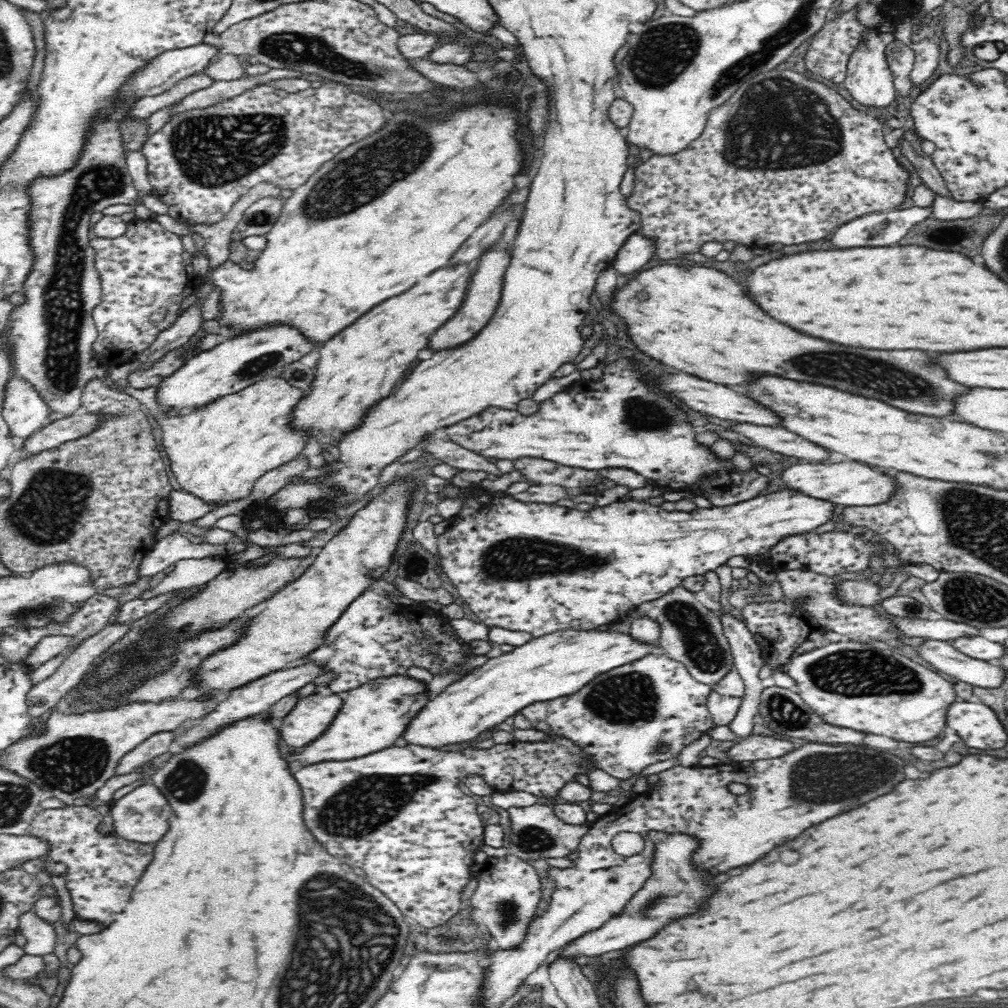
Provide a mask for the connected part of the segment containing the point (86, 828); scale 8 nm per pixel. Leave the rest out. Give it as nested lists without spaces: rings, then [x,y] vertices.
[[[88,805],[40,808],[27,834],[48,843],[46,854],[52,865],[60,862],[66,866],[63,876],[72,900],[74,918],[107,927],[129,907],[134,887],[152,862],[155,843],[132,842],[112,832],[103,832],[99,826],[104,819],[95,807]]]

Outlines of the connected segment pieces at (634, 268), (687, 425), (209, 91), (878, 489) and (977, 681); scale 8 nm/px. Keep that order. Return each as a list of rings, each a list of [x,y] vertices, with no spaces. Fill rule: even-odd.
[[[641,231],[632,232],[620,247],[612,264],[620,274],[632,274],[644,268],[654,258],[657,246],[655,240]]]
[[[626,360],[614,361],[603,367],[603,377],[598,385],[590,379],[582,379],[570,383],[565,390],[539,402],[538,410],[534,414],[522,414],[517,410],[506,410],[497,406],[488,406],[480,414],[474,414],[445,427],[440,433],[450,438],[456,444],[484,458],[497,460],[515,460],[521,458],[539,458],[556,462],[573,468],[600,471],[603,468],[629,468],[644,478],[658,484],[658,487],[668,486],[676,490],[692,490],[695,494],[702,494],[712,502],[713,506],[730,506],[757,497],[768,484],[768,478],[759,474],[755,469],[741,472],[732,468],[730,459],[726,462],[716,460],[710,449],[696,444],[694,430],[688,414],[682,410],[680,404],[674,404],[668,395],[658,392],[648,382],[648,372],[642,372],[644,366],[640,362],[638,370],[636,364]],[[644,440],[654,440],[652,444],[638,444]]]
[[[273,68],[268,74],[260,74],[260,76],[252,76],[248,79],[215,81],[210,88],[198,90],[198,92],[186,96],[181,104],[173,108],[172,113],[184,112],[184,110],[192,110],[192,108],[206,108],[206,106],[212,106],[212,104],[235,98],[242,92],[251,90],[253,86],[264,85],[268,81],[284,78],[310,79],[310,76],[303,75],[300,72],[293,72],[292,70],[278,70],[277,68]]]
[[[858,461],[834,464],[796,463],[783,470],[781,480],[784,487],[806,496],[844,506],[870,506],[886,502],[892,496],[896,479],[886,473],[875,472]]]
[[[922,639],[914,647],[922,660],[958,681],[982,688],[996,688],[1004,683],[1004,669],[998,664],[970,658],[946,641]]]

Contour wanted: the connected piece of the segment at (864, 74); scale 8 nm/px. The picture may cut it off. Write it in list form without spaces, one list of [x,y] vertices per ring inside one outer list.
[[[868,31],[848,61],[844,86],[850,96],[864,107],[886,109],[895,100],[897,91],[893,84],[894,78],[884,55],[886,44],[890,44],[894,39],[892,34]]]

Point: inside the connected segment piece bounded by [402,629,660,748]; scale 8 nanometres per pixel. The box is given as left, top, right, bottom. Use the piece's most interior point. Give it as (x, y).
(555, 665)

